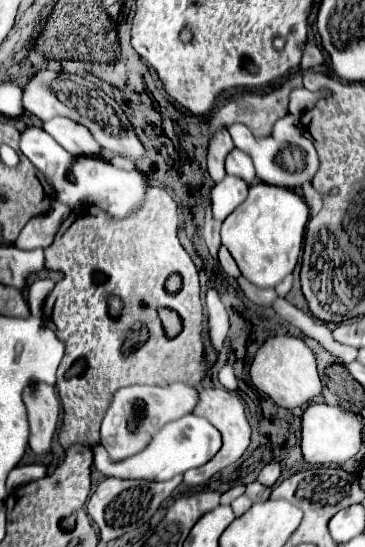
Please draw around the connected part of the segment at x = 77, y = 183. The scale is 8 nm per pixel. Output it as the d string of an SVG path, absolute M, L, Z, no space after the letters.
M26 129L26 133L20 137L20 151L32 161L36 169L44 173L46 181L54 187L56 197L72 209L82 205L98 205L112 217L124 219L128 213L136 211L144 199L146 179L142 173L116 169L98 157L72 157L44 129Z

